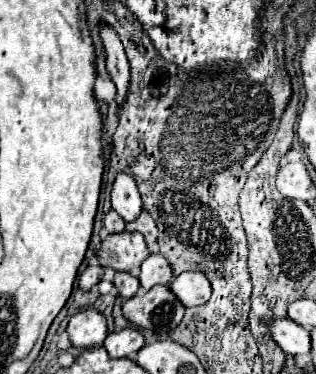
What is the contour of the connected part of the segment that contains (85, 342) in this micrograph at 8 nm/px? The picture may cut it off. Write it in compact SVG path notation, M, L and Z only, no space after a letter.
M86 308L76 312L68 322L68 334L74 348L94 348L102 346L108 336L106 318L102 312L94 308Z

